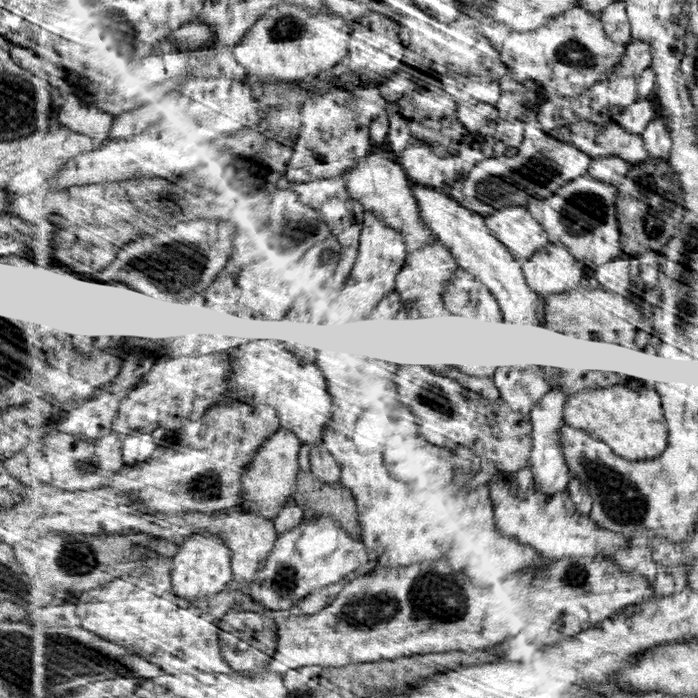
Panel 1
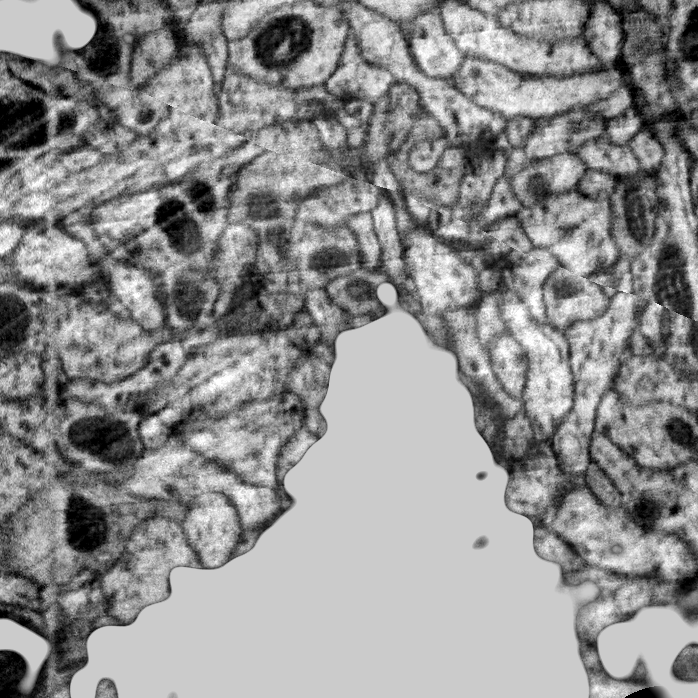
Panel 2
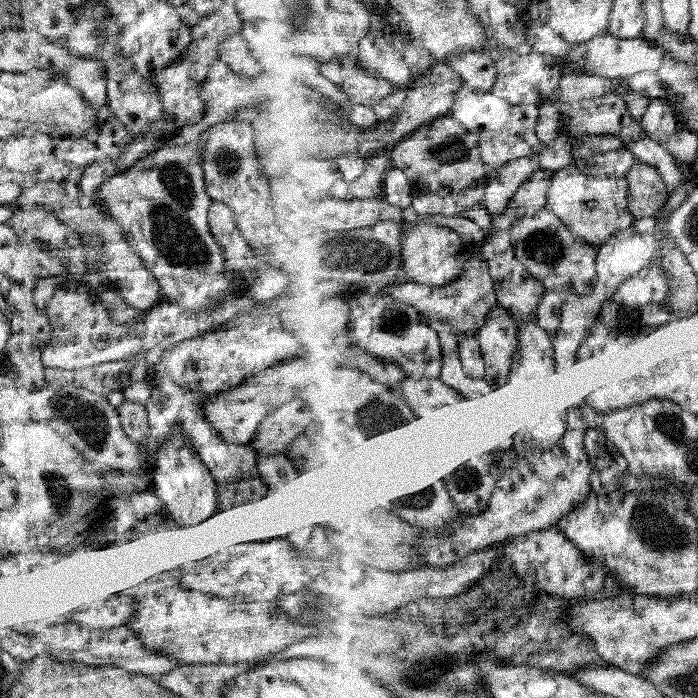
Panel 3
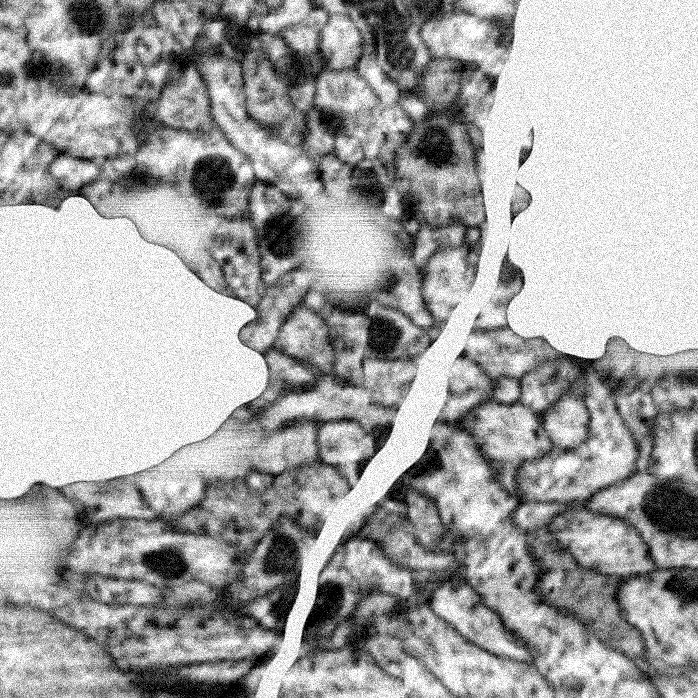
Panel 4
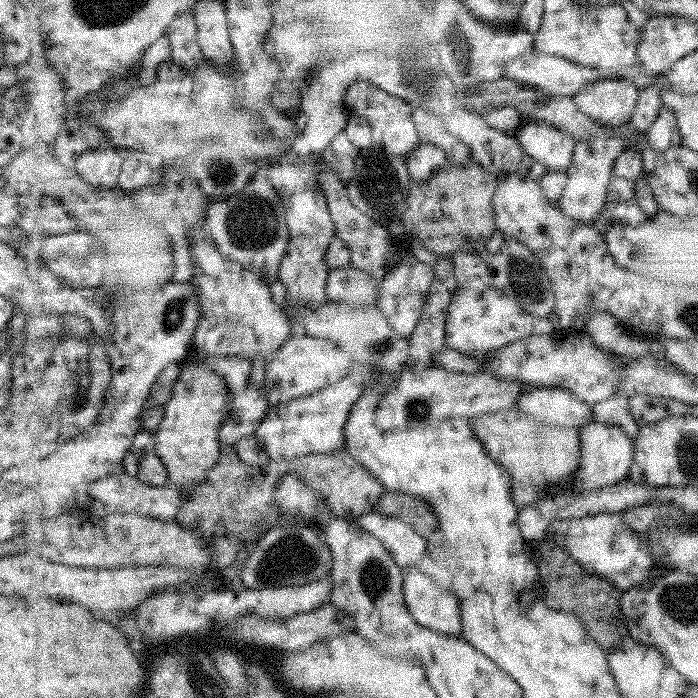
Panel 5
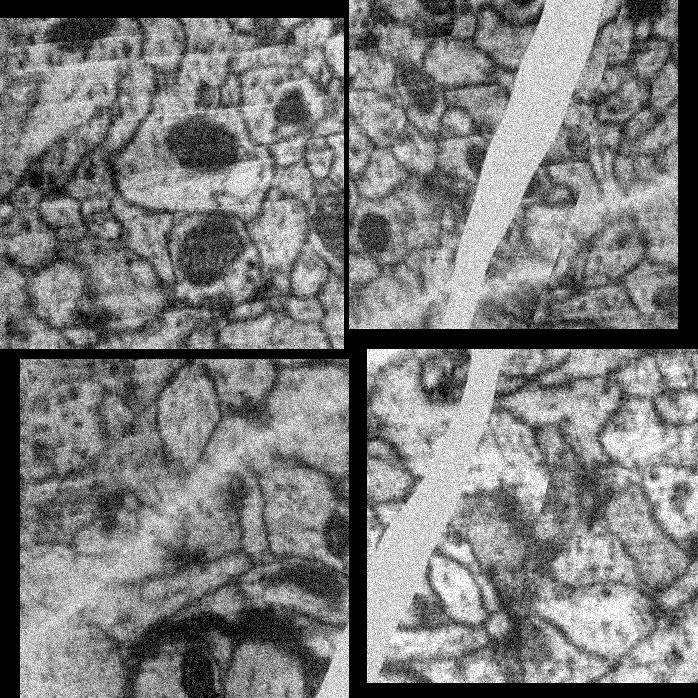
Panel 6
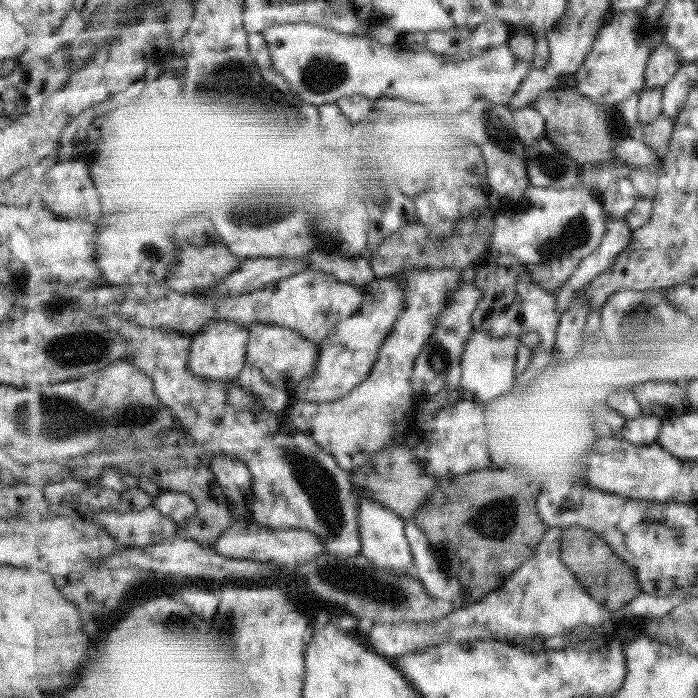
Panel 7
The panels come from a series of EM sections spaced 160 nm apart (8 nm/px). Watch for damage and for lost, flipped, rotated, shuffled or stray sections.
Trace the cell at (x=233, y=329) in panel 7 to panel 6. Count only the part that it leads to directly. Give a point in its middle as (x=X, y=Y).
(x=188, y=412)

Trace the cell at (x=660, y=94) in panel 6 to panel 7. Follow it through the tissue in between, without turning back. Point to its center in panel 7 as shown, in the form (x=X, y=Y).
(x=675, y=94)

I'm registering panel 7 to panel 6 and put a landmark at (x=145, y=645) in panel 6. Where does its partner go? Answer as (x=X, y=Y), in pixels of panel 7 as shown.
(x=135, y=627)

